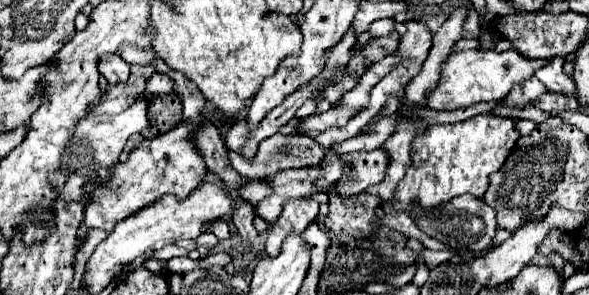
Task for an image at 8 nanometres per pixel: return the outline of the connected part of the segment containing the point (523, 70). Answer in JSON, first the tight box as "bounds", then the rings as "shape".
{"bounds":[426,50,550,110],"shape":[[[464,50],[454,52],[442,66],[442,82],[426,94],[426,104],[434,110],[458,110],[464,106],[472,106],[478,102],[498,102],[504,100],[514,84],[522,84],[530,80],[538,68],[548,64],[550,60],[530,60],[520,52],[506,50]]]}

